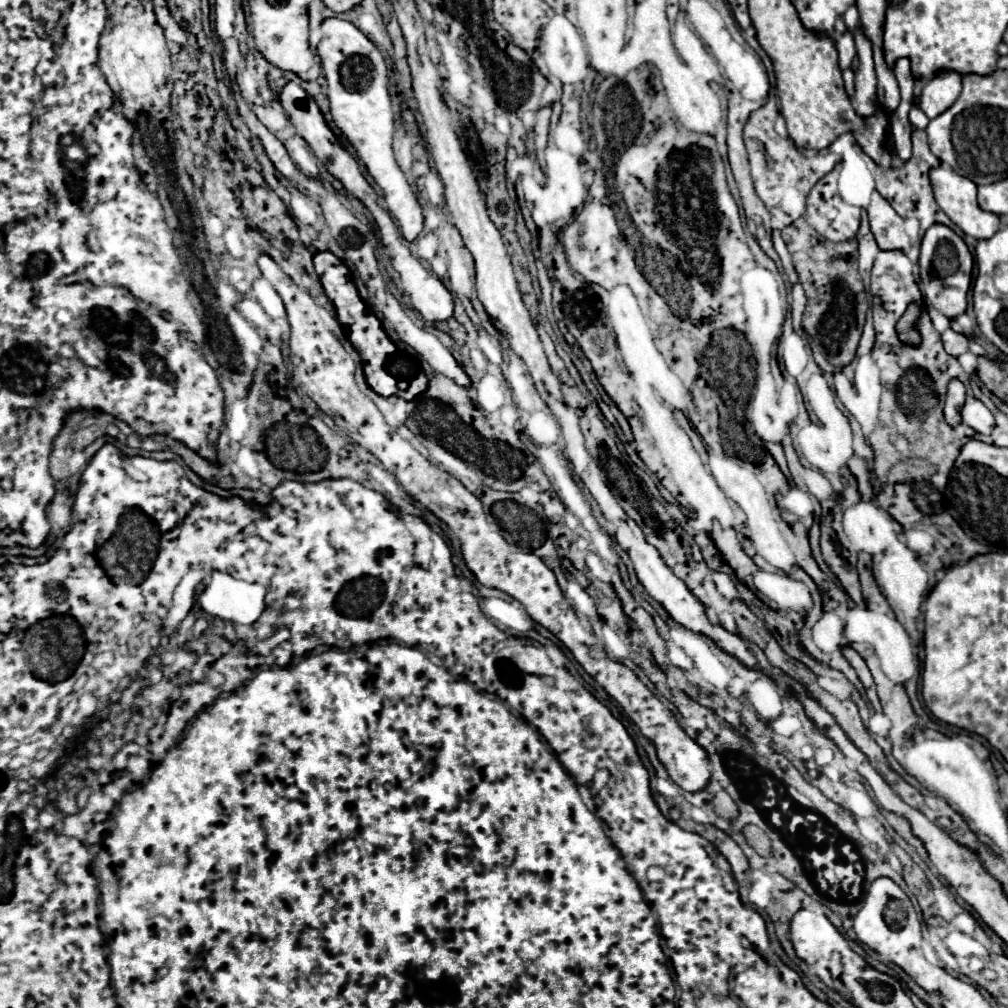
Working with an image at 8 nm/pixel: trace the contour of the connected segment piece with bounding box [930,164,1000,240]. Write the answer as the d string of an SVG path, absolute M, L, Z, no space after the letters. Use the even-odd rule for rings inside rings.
M940 164L938 168L930 170L930 178L932 178L932 188L934 188L934 198L938 202L938 206L944 210L944 214L968 236L974 236L976 240L988 240L992 238L998 228L1000 228L1000 218L992 212L986 212L978 206L976 200L976 184L960 174L956 174L950 166Z

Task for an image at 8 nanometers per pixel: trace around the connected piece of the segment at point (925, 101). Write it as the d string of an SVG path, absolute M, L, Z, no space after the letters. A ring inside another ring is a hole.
M954 70L936 72L932 78L926 80L926 86L920 96L920 106L924 114L928 118L940 116L960 96L960 90L962 90L962 74Z

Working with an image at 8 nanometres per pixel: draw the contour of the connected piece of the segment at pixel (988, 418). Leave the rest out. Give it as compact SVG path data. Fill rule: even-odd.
M968 398L962 408L962 424L972 426L980 434L992 434L994 430L994 416L986 408L984 402L976 398Z

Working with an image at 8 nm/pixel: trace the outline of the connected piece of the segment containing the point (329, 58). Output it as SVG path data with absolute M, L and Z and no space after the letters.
M328 18L322 22L322 40L318 44L318 56L328 80L328 100L335 125L356 151L360 161L366 164L368 174L376 180L384 194L388 212L396 218L402 236L412 242L422 232L422 208L416 200L412 186L404 172L398 168L392 154L394 118L388 94L388 70L380 50L350 22L340 18Z

